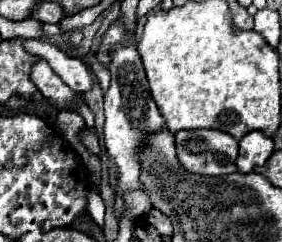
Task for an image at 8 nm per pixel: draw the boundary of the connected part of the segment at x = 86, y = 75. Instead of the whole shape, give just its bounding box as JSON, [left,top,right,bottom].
[25,40,95,92]

